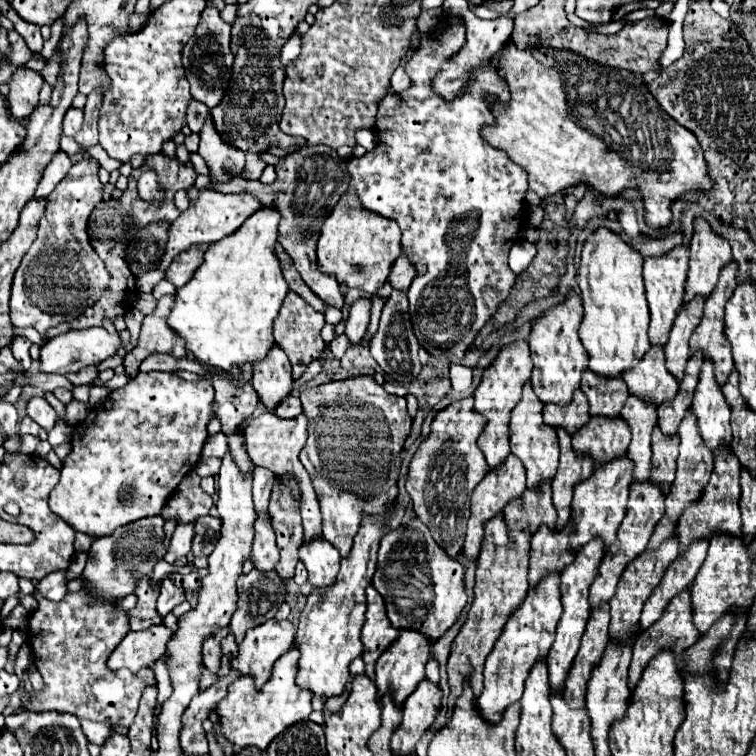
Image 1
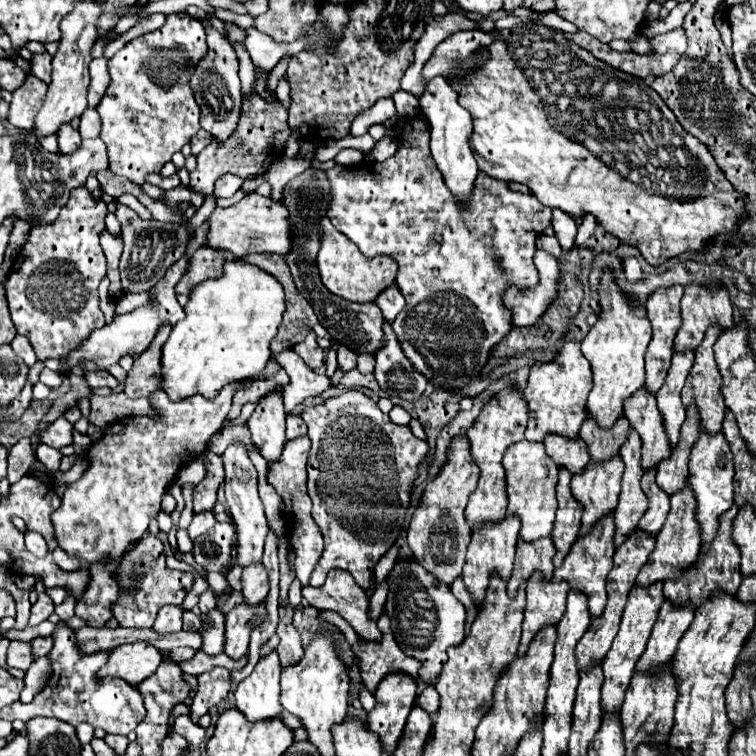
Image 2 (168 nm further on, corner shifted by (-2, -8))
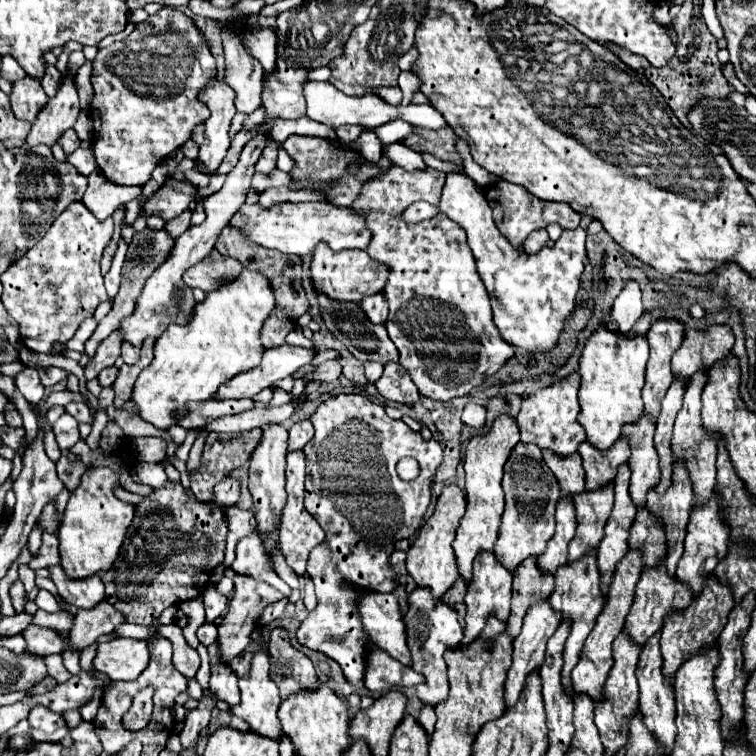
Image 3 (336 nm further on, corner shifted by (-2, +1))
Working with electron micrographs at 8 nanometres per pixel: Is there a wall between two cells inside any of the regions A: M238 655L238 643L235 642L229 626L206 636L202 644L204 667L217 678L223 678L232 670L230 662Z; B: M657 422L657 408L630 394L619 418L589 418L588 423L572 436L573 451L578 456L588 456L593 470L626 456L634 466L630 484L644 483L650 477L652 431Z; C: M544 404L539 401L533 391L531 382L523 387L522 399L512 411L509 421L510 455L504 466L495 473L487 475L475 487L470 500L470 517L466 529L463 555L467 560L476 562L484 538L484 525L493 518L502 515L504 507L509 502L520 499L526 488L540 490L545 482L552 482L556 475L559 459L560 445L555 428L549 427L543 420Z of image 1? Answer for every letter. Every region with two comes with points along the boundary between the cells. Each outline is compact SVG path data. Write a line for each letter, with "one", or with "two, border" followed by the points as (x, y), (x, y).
A: two, border (229, 631), (219, 643), (220, 666), (216, 674)
B: two, border (620, 416), (629, 430), (630, 441), (625, 453), (626, 455)
C: two, border (510, 454), (519, 461), (524, 469), (526, 487)

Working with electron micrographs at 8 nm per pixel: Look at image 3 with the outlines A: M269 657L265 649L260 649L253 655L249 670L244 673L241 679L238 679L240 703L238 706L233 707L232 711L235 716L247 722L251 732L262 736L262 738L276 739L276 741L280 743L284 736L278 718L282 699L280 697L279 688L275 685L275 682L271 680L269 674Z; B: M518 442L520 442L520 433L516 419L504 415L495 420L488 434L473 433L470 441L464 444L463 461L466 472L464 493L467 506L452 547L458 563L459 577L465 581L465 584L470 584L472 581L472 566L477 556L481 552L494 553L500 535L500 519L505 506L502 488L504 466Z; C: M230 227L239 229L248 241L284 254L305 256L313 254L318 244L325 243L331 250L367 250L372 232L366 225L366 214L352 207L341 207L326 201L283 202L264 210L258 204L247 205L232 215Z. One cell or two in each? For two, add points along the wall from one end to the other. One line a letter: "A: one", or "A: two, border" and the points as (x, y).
A: one
B: one
C: one

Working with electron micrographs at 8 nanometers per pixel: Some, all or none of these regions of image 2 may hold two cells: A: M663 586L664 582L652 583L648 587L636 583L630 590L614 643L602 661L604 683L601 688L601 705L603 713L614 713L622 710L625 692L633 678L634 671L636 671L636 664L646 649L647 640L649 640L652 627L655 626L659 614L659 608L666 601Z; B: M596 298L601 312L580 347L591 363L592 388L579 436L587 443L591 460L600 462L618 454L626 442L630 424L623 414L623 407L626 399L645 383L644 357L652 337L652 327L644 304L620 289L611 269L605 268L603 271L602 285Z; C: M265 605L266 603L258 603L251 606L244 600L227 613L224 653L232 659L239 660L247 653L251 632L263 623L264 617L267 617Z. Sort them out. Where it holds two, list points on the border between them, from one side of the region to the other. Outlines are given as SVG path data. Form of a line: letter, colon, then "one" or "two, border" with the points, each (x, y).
A: one
B: two, border (586, 410), (603, 427), (610, 426), (622, 413)
C: one

